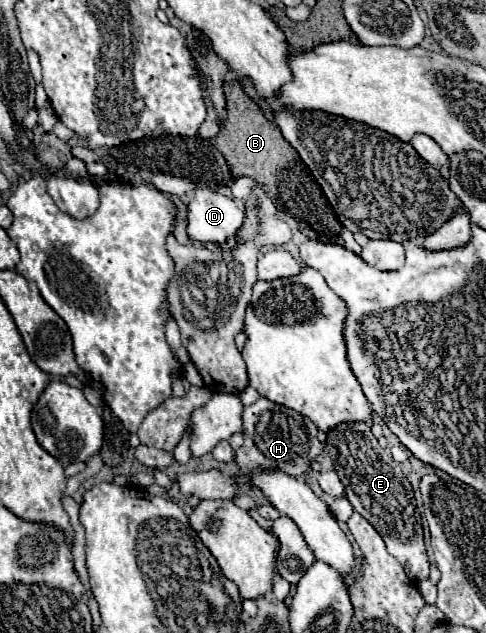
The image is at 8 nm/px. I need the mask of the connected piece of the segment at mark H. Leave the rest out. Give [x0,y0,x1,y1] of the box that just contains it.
[235,398,323,476]

